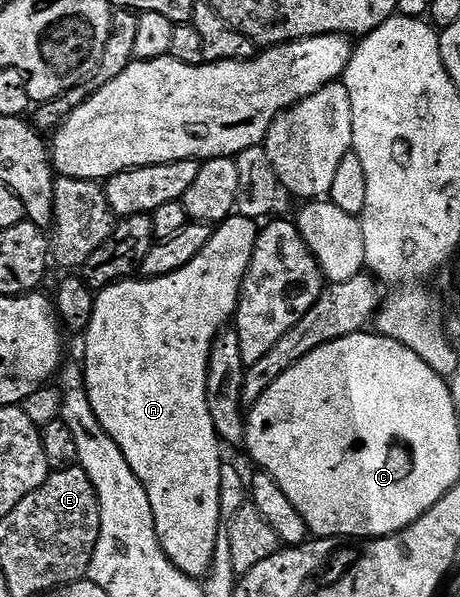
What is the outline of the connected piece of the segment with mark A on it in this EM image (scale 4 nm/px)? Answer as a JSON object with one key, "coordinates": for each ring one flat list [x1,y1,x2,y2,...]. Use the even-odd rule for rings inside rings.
{"coordinates":[[234,214,228,220,222,220,220,224,216,225,211,242,207,246,203,246,200,254,191,258,191,262,187,262,187,266,166,276,130,278,100,289,96,293,95,314,91,314,89,329,83,333,83,340,85,340,85,360,83,359,85,389,87,390,87,398,91,398,91,410,95,410,95,418,99,418,99,426,103,426,103,430,107,430,107,434,111,434,111,438,115,438,115,442,123,450,123,458,127,458,127,462,131,466,131,470,135,470,139,482,143,482,143,486,147,490,147,498,151,498,151,510,155,514,155,530,159,534,159,542,163,546,167,558,183,574,194,578,204,577,208,573,215,554,215,542,219,538,219,526,222,524,219,498,221,497,221,466,223,463,221,451,223,451,223,445,215,430,215,422,211,422,211,410,207,406,209,355,217,335,234,319,237,303,241,300,241,284,245,280,249,263,253,261,258,231,258,221]]}

